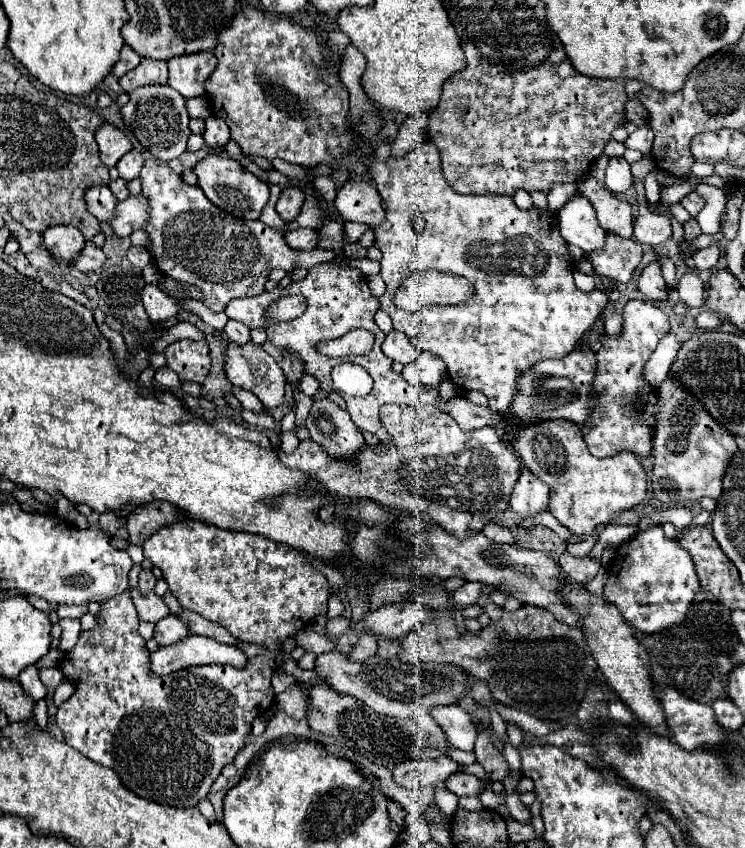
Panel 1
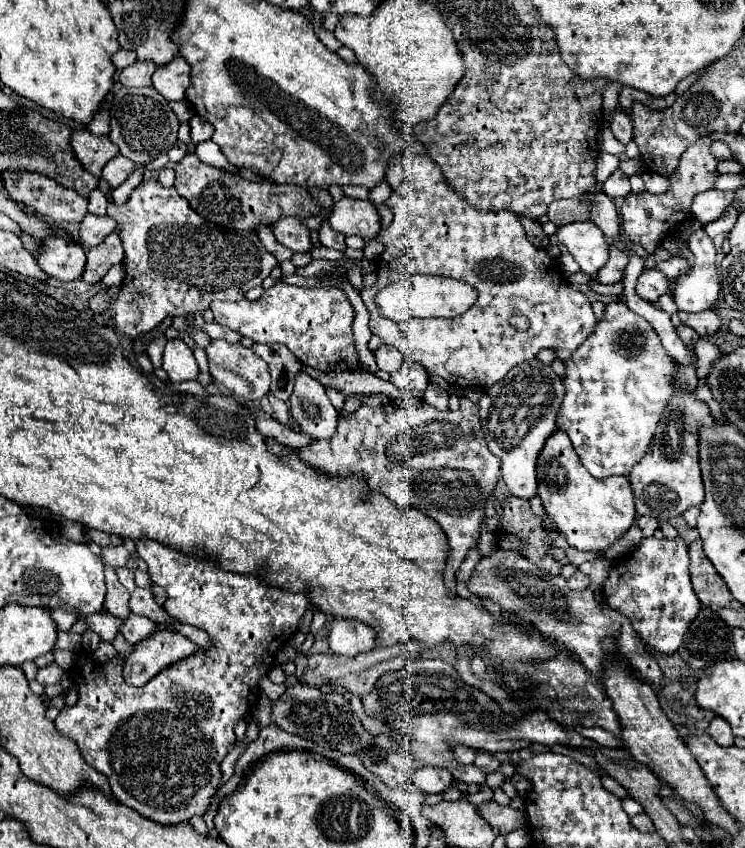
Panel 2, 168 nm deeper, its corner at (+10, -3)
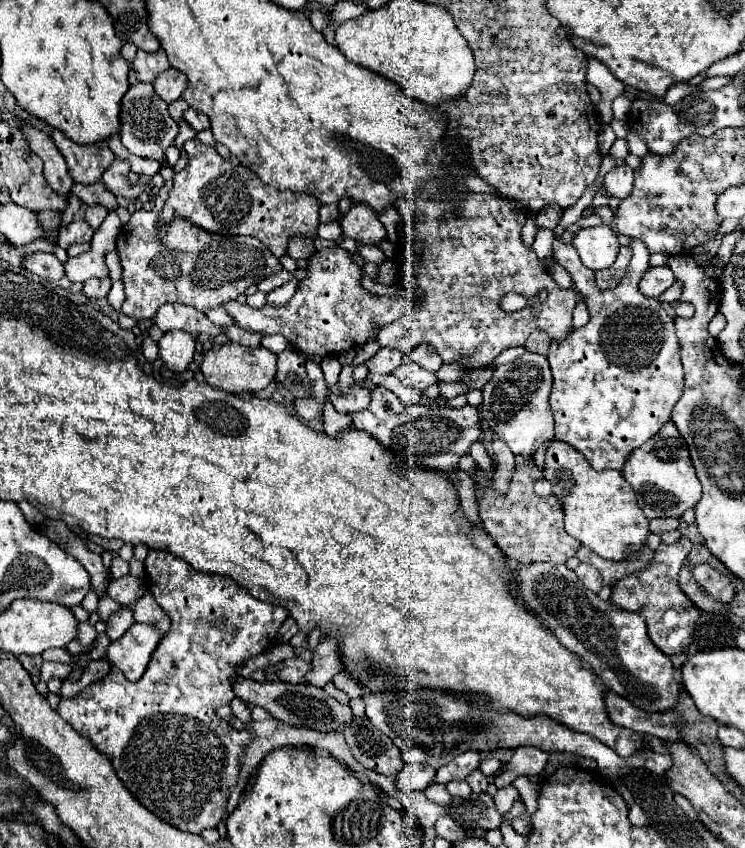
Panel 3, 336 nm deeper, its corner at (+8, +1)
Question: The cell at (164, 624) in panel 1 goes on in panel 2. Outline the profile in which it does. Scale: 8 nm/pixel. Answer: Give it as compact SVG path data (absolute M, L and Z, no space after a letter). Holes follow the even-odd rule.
M131 615L129 619L125 619L121 633L125 635L125 641L131 645L137 645L139 641L151 637L151 633L159 631L157 623L151 623L151 619L143 617L143 615Z

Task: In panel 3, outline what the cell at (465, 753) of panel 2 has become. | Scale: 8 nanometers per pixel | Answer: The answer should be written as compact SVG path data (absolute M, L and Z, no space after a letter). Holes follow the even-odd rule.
M465 751L445 767L437 769L435 781L437 783L449 783L453 779L465 779L471 771L479 767L479 751Z

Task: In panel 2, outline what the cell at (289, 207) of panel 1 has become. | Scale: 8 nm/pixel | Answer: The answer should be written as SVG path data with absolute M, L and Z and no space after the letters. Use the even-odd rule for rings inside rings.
M283 217L279 219L279 223L273 223L273 233L277 237L277 241L285 247L289 247L291 251L297 253L305 253L311 249L311 231L303 225L303 221L293 219L293 217Z

